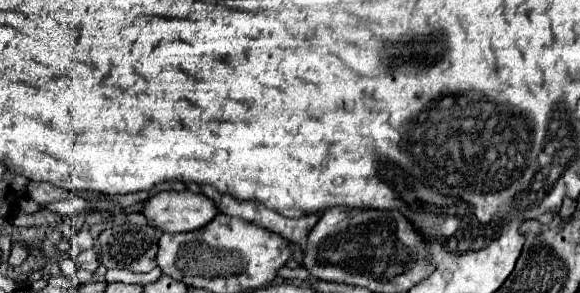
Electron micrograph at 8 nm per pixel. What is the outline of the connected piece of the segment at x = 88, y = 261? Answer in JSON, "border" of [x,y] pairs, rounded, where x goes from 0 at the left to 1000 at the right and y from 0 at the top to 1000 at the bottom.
{"border":[[[143,853],[133,874],[133,915],[147,915],[147,922],[164,928],[167,908],[171,908],[171,874],[164,867],[164,853]]]}

